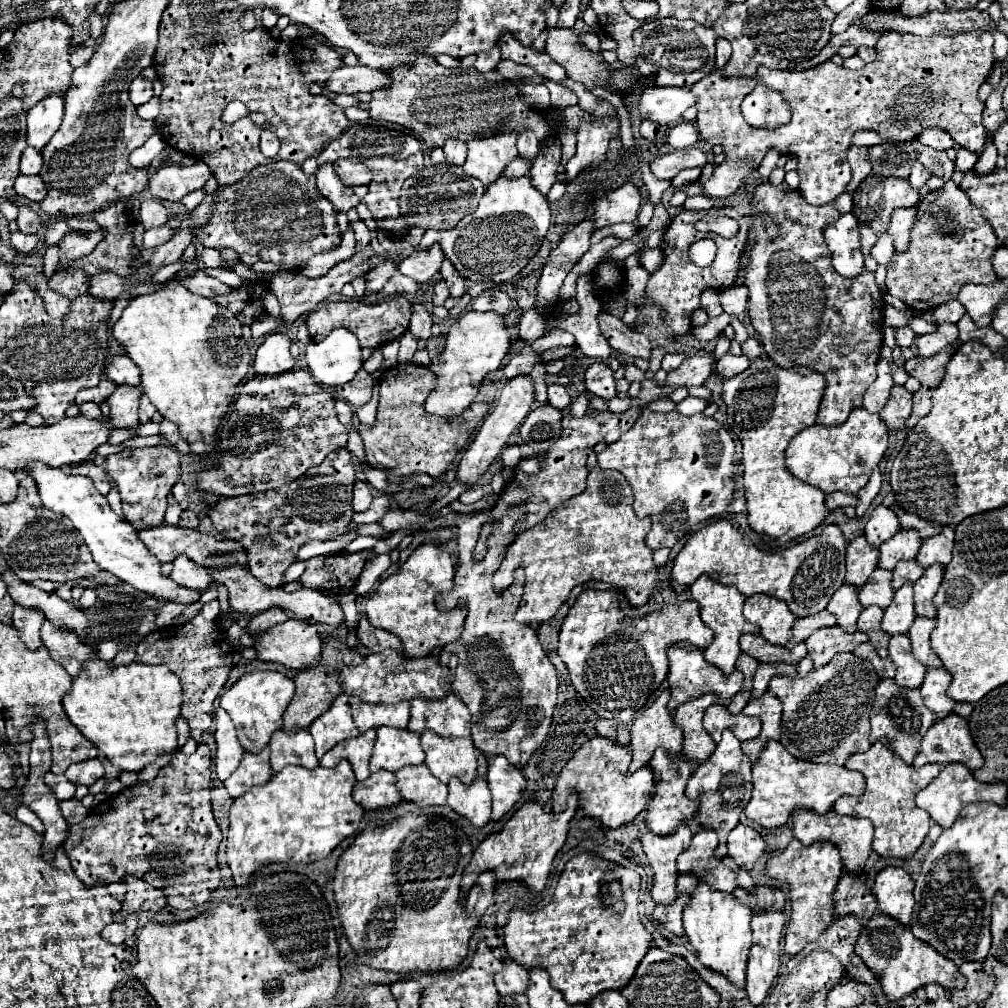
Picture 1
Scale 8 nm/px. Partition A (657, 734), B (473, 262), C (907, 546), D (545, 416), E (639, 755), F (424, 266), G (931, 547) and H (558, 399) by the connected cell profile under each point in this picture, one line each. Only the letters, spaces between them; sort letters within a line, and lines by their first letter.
A E
B
C
D
F
G
H

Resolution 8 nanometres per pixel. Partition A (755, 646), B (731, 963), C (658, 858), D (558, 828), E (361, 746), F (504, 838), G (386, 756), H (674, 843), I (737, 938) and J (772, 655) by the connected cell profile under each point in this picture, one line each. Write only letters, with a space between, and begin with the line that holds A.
A J
B I
C H
D F
E
G

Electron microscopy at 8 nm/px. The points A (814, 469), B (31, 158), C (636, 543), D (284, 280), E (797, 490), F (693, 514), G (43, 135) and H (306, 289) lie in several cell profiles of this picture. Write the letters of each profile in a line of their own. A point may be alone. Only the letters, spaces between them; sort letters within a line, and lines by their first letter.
A
B
C
D H
E
F
G

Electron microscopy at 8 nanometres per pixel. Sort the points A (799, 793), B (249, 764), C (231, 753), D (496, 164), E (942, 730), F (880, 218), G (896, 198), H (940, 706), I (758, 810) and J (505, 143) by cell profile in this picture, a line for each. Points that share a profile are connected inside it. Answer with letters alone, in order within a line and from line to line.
A I
B
C
D J
E
F G
H

